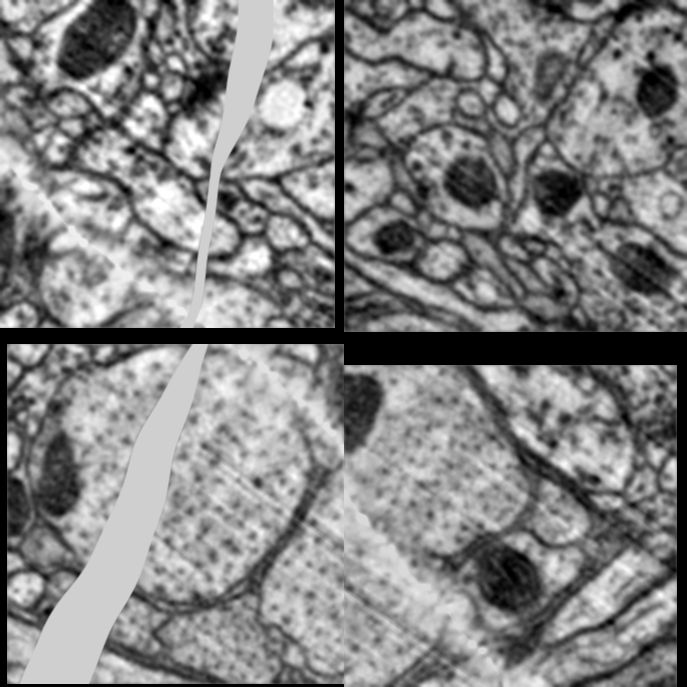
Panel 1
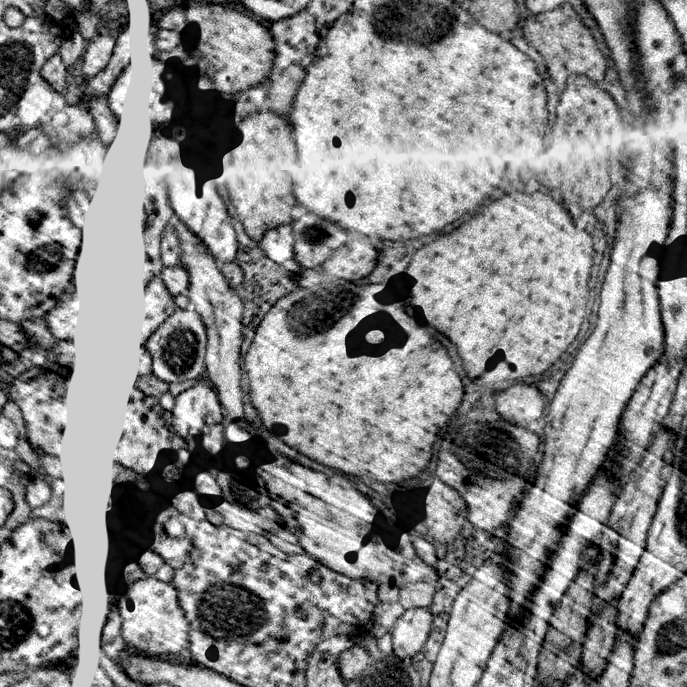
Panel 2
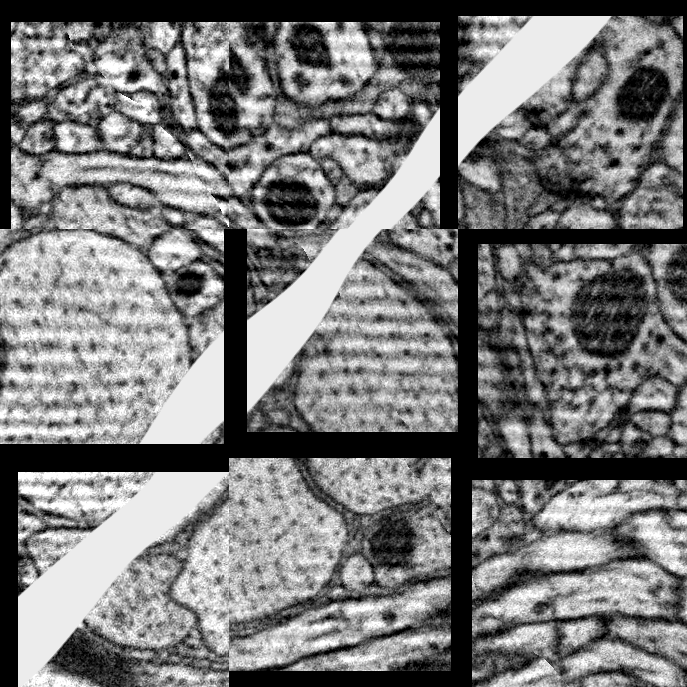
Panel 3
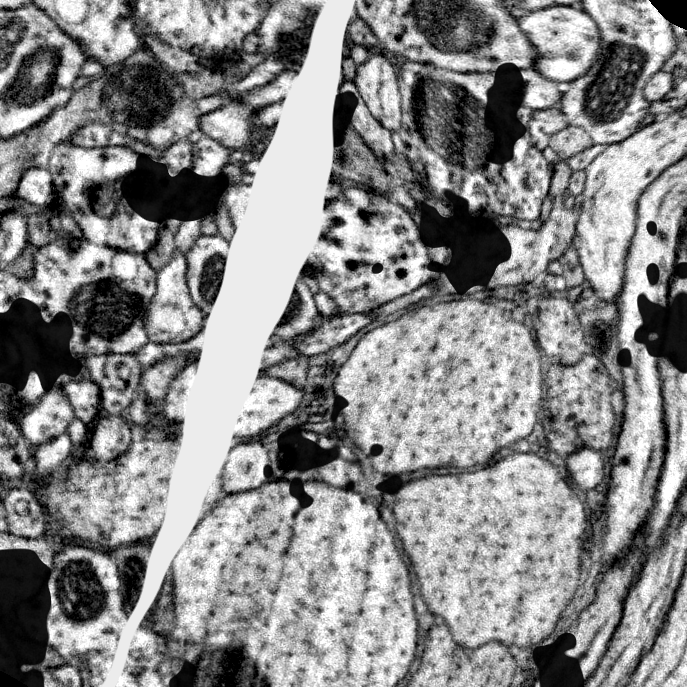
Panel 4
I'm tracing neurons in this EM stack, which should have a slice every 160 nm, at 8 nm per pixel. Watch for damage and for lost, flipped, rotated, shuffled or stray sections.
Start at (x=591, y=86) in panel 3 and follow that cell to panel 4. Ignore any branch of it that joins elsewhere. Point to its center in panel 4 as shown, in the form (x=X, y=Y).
(x=433, y=5)

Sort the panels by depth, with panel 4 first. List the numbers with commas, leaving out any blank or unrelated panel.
4, 3, 2, 1

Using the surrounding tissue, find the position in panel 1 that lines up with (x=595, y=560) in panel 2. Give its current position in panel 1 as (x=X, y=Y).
(x=612, y=684)

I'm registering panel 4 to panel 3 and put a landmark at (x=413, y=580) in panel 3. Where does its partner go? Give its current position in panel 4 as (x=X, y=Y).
(x=616, y=417)

